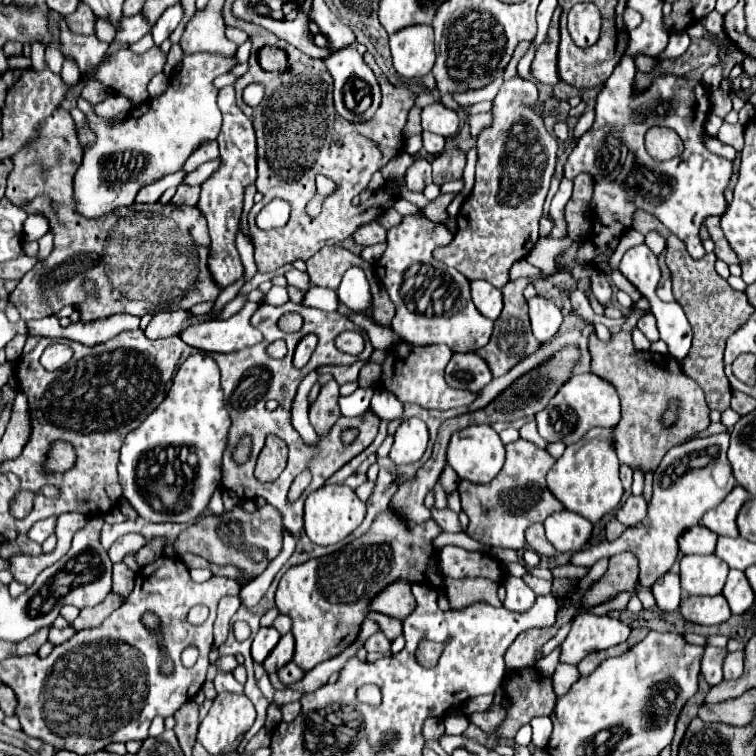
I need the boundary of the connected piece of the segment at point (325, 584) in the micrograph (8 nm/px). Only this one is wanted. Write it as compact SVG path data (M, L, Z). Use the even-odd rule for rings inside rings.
M390 510L376 516L370 530L346 544L342 550L308 560L304 564L292 566L280 578L276 590L276 608L280 614L292 618L292 634L296 640L294 662L302 670L312 670L316 664L326 662L338 656L344 648L348 648L364 620L364 608L368 608L370 600L390 582L402 578L412 582L422 582L430 586L444 588L450 608L464 608L478 600L486 600L492 606L502 606L498 600L498 586L486 578L466 578L454 580L446 578L438 572L438 560L434 560L432 540L442 532L442 528L430 518L424 524L408 526Z

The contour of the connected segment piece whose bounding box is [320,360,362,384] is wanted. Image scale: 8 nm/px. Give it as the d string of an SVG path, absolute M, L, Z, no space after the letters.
M358 360L352 366L324 366L324 368L320 368L320 372L322 374L324 372L332 372L334 374L334 380L338 384L346 384L346 382L356 382L360 368L362 368L362 360Z

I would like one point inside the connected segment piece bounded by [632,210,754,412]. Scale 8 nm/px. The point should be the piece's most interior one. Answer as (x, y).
(714, 309)

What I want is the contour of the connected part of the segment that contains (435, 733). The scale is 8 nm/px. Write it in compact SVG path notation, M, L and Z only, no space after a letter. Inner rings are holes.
M428 718L426 724L424 724L424 728L422 728L422 734L424 734L426 740L438 740L444 734L444 722Z

